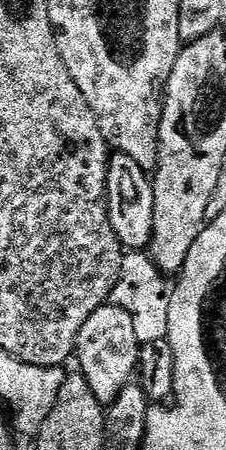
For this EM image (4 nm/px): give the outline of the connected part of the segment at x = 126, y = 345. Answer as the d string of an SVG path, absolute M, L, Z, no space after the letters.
M110 302L102 304L83 326L77 335L75 345L75 361L79 367L79 375L87 378L87 386L91 386L91 394L99 398L102 406L108 406L119 398L119 394L134 379L141 359L141 342L135 336L132 317L127 310Z

